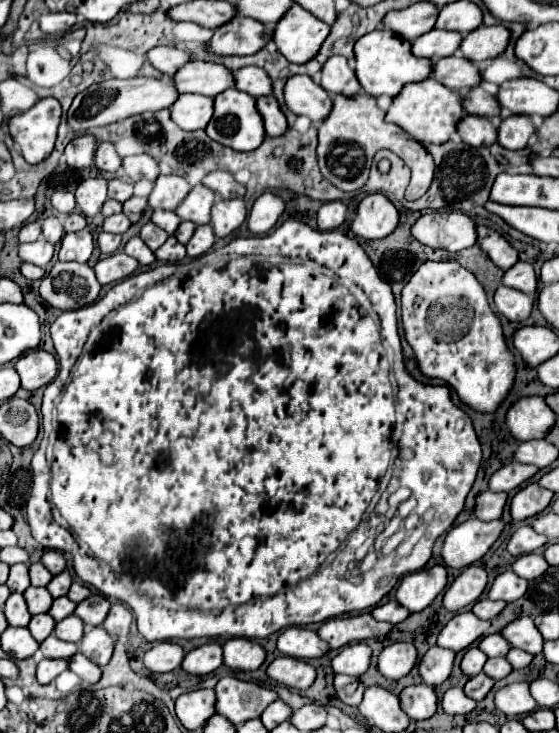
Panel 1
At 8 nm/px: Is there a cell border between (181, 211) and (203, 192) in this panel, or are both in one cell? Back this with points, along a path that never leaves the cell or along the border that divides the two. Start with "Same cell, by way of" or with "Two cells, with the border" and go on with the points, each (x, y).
Same cell, by way of (192, 201)

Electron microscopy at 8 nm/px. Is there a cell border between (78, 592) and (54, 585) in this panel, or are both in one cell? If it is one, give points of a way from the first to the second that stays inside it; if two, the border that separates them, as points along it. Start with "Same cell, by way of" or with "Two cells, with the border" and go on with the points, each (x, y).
Two cells, with the border (67, 596), (74, 579)

